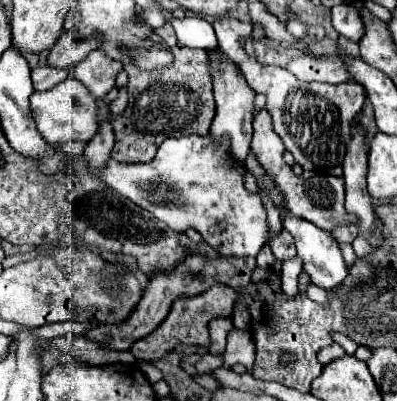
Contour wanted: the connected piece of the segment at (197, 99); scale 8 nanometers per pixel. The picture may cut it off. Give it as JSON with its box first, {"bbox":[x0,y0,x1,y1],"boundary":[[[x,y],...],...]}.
{"bbox":[109,21,215,163],"boundary":[[[171,21],[155,29],[155,33],[171,49],[173,65],[157,71],[141,71],[131,63],[125,67],[129,75],[127,85],[129,103],[121,115],[109,117],[115,133],[115,147],[111,157],[119,163],[145,163],[145,149],[157,149],[167,137],[173,135],[189,135],[189,133],[207,135],[215,115],[215,99],[213,99],[213,83],[209,79],[207,51],[177,45]]]}

